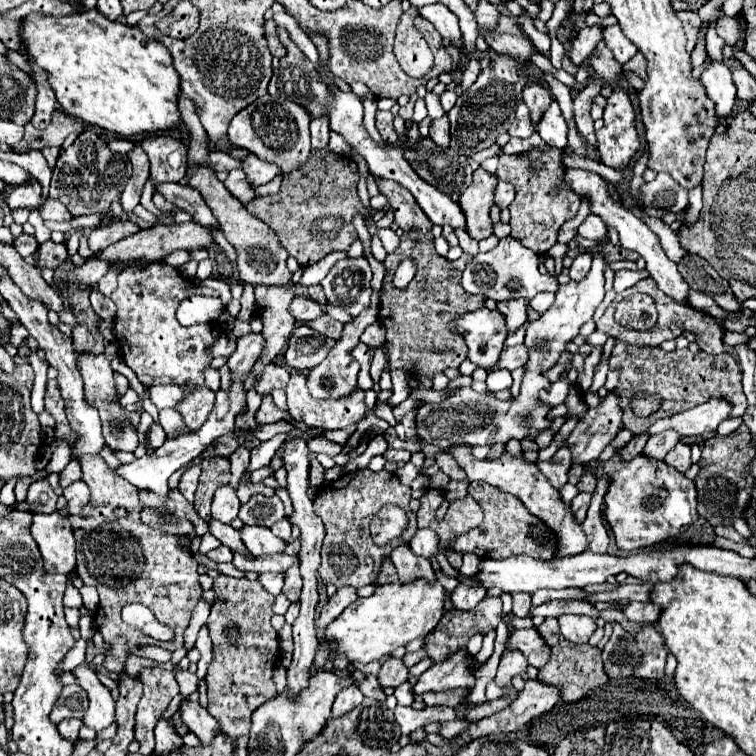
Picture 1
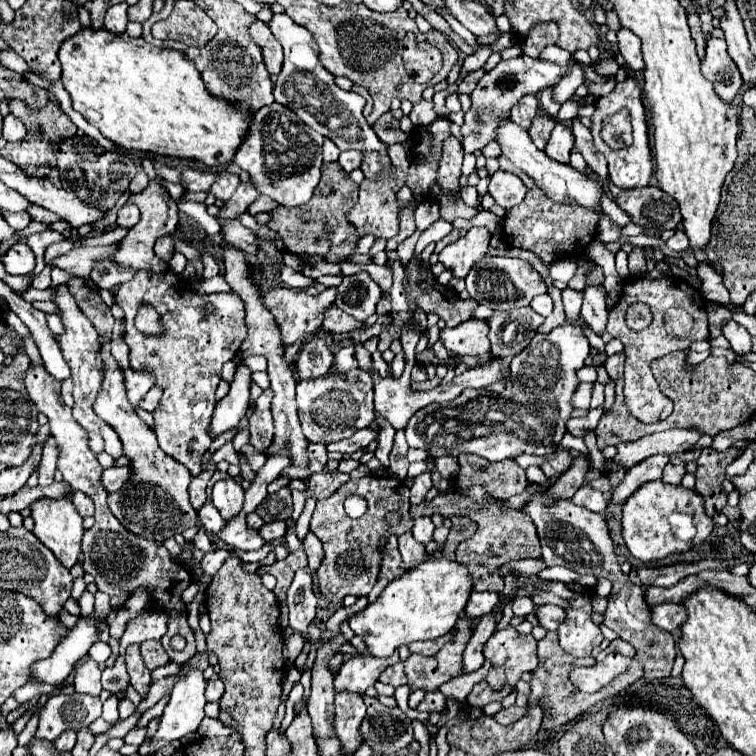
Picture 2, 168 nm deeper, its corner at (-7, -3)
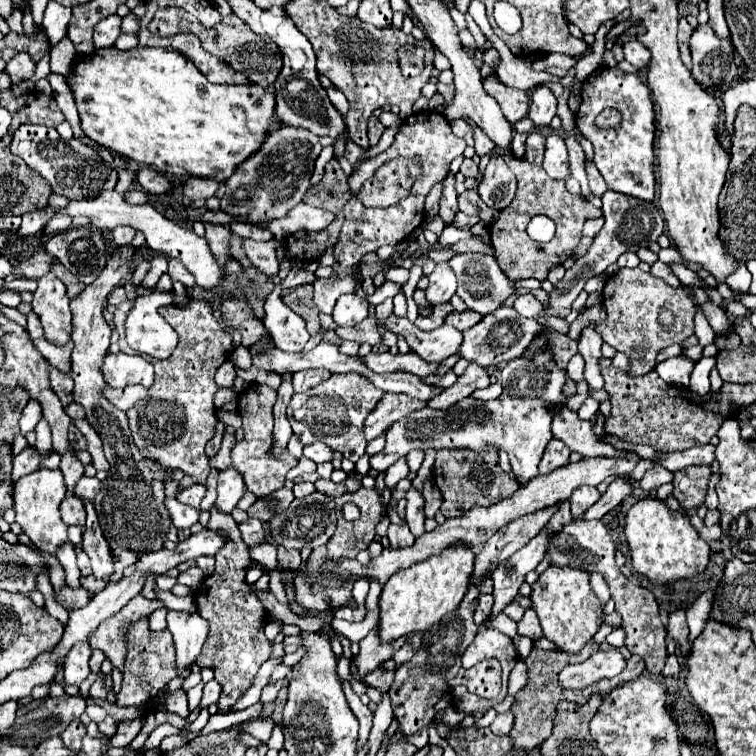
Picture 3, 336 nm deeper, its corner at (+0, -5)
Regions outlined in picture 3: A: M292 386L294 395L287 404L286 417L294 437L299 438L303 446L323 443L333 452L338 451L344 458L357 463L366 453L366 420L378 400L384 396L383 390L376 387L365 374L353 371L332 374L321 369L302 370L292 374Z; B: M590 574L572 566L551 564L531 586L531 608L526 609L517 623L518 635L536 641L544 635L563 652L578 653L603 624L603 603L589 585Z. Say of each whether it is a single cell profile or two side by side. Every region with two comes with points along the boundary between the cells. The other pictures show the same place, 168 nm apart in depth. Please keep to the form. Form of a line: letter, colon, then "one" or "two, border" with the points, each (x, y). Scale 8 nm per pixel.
A: two, border (332, 374), (316, 386), (301, 392), (294, 392)
B: two, border (530, 609), (538, 618), (542, 634)

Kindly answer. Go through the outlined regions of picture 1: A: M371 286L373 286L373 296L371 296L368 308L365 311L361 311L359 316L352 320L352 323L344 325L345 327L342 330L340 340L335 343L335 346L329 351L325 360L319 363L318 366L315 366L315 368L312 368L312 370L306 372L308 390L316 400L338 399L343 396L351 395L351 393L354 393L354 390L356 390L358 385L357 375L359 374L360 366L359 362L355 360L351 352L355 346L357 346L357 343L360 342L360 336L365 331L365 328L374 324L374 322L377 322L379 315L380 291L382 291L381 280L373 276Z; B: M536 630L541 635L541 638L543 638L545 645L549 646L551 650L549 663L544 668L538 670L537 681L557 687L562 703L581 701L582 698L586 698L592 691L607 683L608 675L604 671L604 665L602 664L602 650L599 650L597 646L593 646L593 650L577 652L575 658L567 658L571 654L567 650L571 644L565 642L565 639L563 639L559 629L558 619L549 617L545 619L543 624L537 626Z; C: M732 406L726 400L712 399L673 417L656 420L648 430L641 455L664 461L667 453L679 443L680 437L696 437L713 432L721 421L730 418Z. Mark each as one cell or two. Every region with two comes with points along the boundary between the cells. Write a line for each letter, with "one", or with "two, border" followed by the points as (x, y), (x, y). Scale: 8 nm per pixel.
A: one
B: one
C: two, border (648, 437), (668, 429), (673, 430), (679, 437)

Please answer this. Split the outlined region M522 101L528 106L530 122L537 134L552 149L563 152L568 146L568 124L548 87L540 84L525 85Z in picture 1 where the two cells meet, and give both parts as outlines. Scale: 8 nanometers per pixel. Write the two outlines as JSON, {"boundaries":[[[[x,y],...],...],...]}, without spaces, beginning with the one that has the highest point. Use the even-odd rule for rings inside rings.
{"boundaries":[[[[531,84],[531,86],[525,85],[522,90],[522,101],[528,106],[530,122],[535,128],[538,126],[542,114],[549,109],[551,102],[554,102],[554,98],[552,98],[548,87],[540,84]]],[[[557,101],[551,102],[549,109],[542,114],[535,129],[542,140],[552,149],[563,152],[568,146],[568,124]]]]}

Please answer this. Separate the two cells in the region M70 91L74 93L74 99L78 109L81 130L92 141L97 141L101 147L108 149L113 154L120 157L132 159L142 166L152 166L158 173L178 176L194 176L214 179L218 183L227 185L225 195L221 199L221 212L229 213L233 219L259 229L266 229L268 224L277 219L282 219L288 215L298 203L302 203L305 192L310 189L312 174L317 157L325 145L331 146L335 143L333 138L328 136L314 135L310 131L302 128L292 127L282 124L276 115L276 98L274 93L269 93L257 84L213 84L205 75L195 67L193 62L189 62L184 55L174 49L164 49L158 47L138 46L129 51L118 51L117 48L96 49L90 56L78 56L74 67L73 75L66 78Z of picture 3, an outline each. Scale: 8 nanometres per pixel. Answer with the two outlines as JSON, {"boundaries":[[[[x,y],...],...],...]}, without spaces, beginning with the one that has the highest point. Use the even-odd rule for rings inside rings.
{"boundaries":[[[[138,46],[129,51],[118,51],[117,48],[96,49],[90,56],[78,56],[74,67],[73,75],[66,78],[70,91],[74,93],[74,99],[78,109],[81,130],[92,141],[97,141],[101,147],[108,149],[113,154],[120,157],[132,159],[142,166],[152,166],[158,173],[178,176],[194,176],[214,179],[218,183],[229,180],[241,163],[257,153],[267,140],[271,131],[275,131],[282,124],[276,115],[276,98],[274,93],[269,93],[257,84],[213,84],[205,75],[195,67],[193,62],[189,62],[184,55],[174,49],[164,49],[158,47]]],[[[281,124],[275,131],[271,131],[261,149],[245,162],[236,167],[233,175],[225,182],[227,189],[221,199],[221,212],[229,213],[233,219],[259,229],[266,229],[268,224],[288,215],[298,203],[302,203],[305,192],[310,189],[312,174],[317,157],[325,145],[335,143],[328,136],[314,135],[302,128]]]]}

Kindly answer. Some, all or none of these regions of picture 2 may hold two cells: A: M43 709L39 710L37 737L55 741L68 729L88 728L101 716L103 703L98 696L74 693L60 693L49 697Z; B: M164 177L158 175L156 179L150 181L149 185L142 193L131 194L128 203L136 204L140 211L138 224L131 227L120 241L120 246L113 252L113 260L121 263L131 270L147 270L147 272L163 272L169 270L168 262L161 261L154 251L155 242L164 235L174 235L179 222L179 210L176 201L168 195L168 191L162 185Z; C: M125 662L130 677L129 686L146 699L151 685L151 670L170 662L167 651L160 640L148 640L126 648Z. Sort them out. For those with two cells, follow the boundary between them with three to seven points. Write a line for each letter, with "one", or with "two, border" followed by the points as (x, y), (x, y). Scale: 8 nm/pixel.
A: one
B: one
C: two, border (139, 644), (138, 647), (143, 663), (150, 670)

